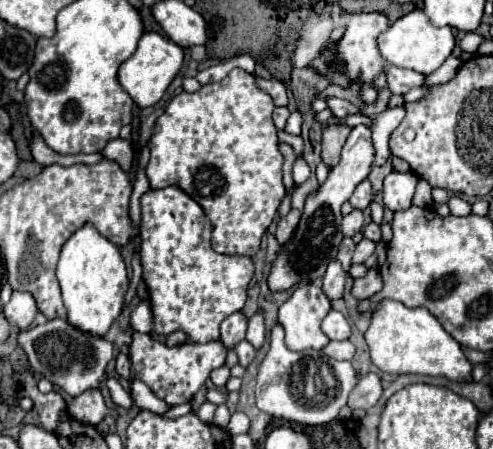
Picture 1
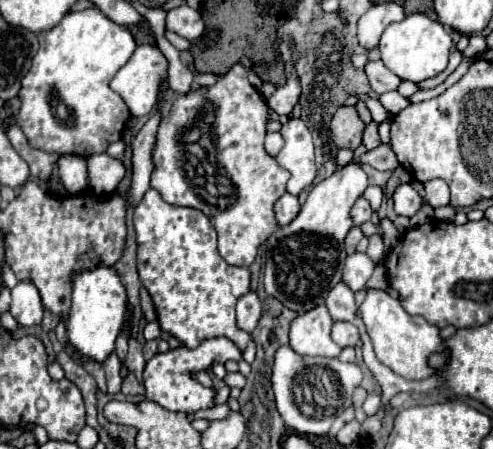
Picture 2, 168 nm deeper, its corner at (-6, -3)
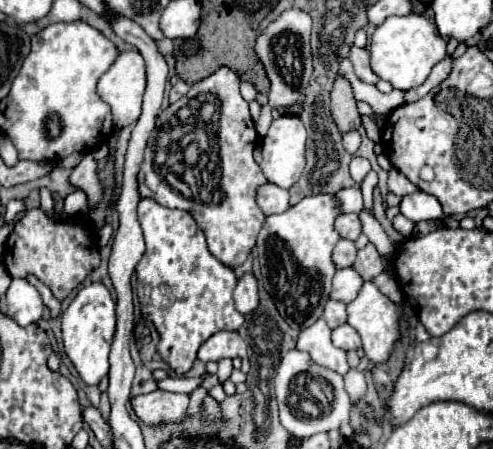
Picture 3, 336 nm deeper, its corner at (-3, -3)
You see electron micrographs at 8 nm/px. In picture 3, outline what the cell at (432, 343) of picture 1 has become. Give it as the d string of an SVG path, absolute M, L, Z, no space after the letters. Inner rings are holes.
M371 281L363 283L355 301L347 305L347 323L355 327L355 331L359 333L363 341L363 351L373 363L385 363L393 351L395 341L401 337L399 335L399 315L397 315L395 303L389 297L385 297Z

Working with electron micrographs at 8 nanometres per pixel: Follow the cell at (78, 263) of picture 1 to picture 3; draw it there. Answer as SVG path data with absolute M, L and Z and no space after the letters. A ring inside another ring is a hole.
M103 283L83 287L63 311L63 347L85 385L99 385L109 373L109 351L115 335L115 301Z

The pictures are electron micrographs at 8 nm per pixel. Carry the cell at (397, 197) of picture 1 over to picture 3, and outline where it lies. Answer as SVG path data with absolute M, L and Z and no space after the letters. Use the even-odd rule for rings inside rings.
M423 191L405 195L399 207L401 207L401 213L413 223L419 223L419 221L443 221L447 217L443 213L443 209L441 209L439 199L435 195L431 195L431 193L423 193Z

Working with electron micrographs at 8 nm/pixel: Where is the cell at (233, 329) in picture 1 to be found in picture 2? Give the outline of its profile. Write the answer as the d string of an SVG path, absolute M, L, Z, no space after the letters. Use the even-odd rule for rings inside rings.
M254 291L246 293L244 297L240 297L240 301L236 303L236 323L242 331L246 333L252 333L258 325L258 319L260 319L260 299Z

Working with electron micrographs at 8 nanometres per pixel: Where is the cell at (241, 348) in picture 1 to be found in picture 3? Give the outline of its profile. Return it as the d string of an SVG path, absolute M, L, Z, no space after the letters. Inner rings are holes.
M141 199L137 217L145 237L145 253L135 267L141 315L149 319L159 333L157 353L161 359L177 375L185 375L191 371L199 347L213 333L223 329L237 331L241 327L243 315L233 303L237 277L231 267L209 253L205 235L191 213Z

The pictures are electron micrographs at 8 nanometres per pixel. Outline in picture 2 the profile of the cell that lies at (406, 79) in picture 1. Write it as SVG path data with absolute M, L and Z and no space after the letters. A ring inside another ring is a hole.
M368 61L366 63L366 75L370 79L370 85L376 93L386 93L394 91L400 87L402 79L396 77L382 61Z

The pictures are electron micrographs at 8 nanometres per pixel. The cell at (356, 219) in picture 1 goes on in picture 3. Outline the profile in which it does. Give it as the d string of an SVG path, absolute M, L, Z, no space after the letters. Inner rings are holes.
M339 239L339 243L335 245L333 249L333 263L337 269L345 269L345 267L351 267L353 261L355 261L355 255L357 255L357 249L351 241L345 241L345 239Z

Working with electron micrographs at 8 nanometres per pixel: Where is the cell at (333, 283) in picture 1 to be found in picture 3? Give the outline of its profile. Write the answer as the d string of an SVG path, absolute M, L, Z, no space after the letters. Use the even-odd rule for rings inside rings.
M329 301L325 305L325 311L323 311L323 317L327 321L327 325L331 329L347 323L347 311L345 311L345 305L341 305L341 301Z

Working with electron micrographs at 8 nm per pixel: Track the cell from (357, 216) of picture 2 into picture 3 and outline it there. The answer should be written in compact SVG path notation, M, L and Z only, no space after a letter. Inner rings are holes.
M345 213L345 215L339 215L335 219L335 231L343 237L343 239L351 239L355 241L361 233L361 223L359 223L359 217L355 213Z

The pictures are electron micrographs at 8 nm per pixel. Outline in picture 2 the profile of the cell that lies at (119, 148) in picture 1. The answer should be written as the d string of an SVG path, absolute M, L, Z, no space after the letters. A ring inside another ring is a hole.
M108 153L92 155L88 159L88 189L92 189L92 193L112 193L124 175L126 165Z

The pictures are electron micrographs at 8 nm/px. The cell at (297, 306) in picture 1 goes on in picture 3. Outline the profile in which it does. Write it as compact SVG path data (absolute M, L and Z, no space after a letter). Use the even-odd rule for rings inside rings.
M317 319L311 327L305 327L299 333L297 349L309 353L317 365L337 371L339 375L345 375L350 369L345 351L333 347L331 329L325 325L323 319Z

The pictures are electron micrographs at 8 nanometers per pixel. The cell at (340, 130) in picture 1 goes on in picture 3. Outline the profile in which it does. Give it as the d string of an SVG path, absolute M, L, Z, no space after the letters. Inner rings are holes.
M343 73L335 75L335 83L333 83L333 91L331 91L331 113L333 113L333 119L335 119L337 127L341 129L341 133L361 127L361 115L357 111L351 83L347 81L347 77Z

